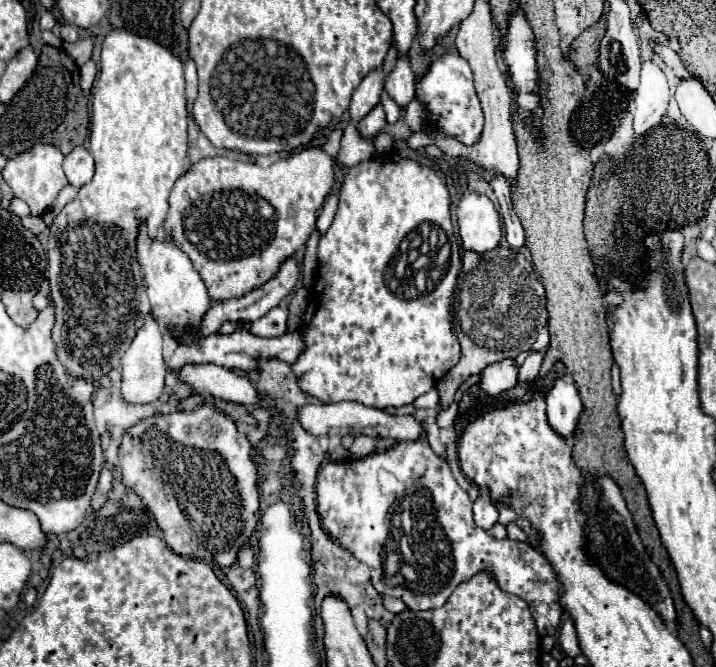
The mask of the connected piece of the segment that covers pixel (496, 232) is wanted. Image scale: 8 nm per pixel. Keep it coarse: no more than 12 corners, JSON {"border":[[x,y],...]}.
{"border":[[470,192],[456,206],[462,246],[488,252],[502,222],[486,194]]}

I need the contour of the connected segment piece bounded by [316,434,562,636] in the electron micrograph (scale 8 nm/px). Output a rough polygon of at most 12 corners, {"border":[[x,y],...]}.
{"border":[[420,440],[324,464],[322,528],[410,610],[490,570],[556,634],[560,584]]}

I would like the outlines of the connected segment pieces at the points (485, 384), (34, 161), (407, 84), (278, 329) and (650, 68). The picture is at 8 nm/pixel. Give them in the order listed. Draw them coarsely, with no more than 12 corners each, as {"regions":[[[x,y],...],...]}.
{"regions":[[[502,360],[482,370],[480,386],[498,398],[518,382],[514,360]],[[34,144],[2,168],[42,216],[68,184],[56,146]],[[408,56],[388,74],[384,88],[401,109],[415,96]],[[276,306],[246,328],[272,338],[286,332],[286,306]],[[642,62],[634,102],[636,138],[666,112],[670,90],[662,68]]]}

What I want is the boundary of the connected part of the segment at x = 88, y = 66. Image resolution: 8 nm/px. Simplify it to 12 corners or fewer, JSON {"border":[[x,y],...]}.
{"border":[[90,58],[80,66],[82,74],[80,86],[84,94],[90,94],[96,64]]}

